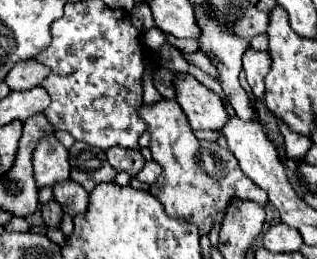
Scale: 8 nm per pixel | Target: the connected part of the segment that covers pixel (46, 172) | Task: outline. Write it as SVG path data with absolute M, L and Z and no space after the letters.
M45 136L33 152L33 170L39 190L69 180L69 154L55 136Z

